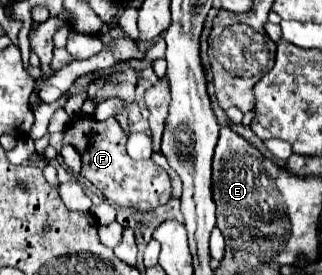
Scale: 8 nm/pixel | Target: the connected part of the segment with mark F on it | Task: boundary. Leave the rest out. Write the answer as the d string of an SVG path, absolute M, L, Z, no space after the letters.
M90 117L76 119L64 131L64 145L72 145L82 155L80 175L88 179L94 187L98 187L104 193L104 197L114 205L150 211L170 201L168 173L152 159L134 161L126 153L126 133L114 117L106 121L94 121Z

